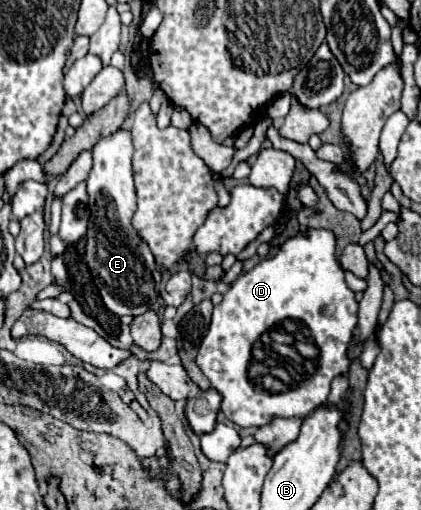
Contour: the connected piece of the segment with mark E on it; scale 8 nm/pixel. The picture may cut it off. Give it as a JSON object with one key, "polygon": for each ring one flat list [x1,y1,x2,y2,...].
{"polygon":[[118,129,112,135,100,137,98,143,92,147,94,165,86,179,86,189,90,197,90,225,86,233,86,255,84,261,90,267,90,273,94,277,94,283,98,287,98,293,104,301,104,307,112,311,114,315,142,315,144,311,152,309,152,305,158,301,158,283,154,281,154,257,148,249,148,245,138,237,136,229,132,227,130,219,136,211,136,191,132,181,132,135,128,129]]}

